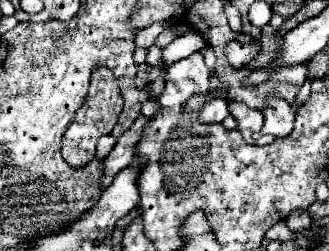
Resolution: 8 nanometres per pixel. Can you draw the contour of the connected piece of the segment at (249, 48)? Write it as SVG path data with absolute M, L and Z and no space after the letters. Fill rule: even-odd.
M231 41L231 43L227 45L227 59L229 59L235 67L243 67L243 65L249 63L255 55L257 55L257 45L241 45L239 41Z

